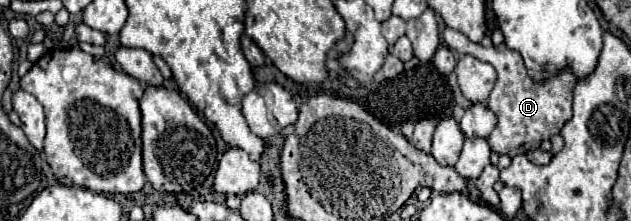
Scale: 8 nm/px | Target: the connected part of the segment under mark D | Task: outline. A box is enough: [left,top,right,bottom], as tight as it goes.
[441,27,575,155]

